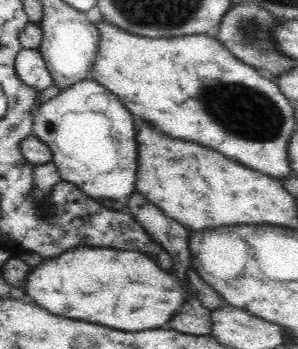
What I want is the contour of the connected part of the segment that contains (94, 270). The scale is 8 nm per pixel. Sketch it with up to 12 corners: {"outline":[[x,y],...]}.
{"outline":[[74,248],[34,268],[52,314],[162,328],[186,285],[144,253]]}

